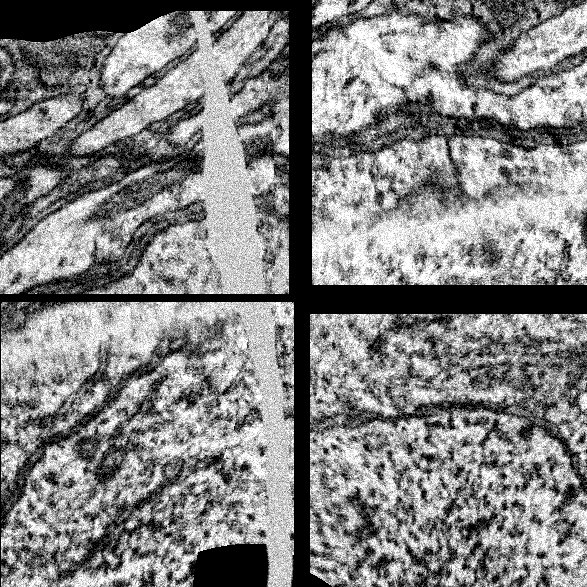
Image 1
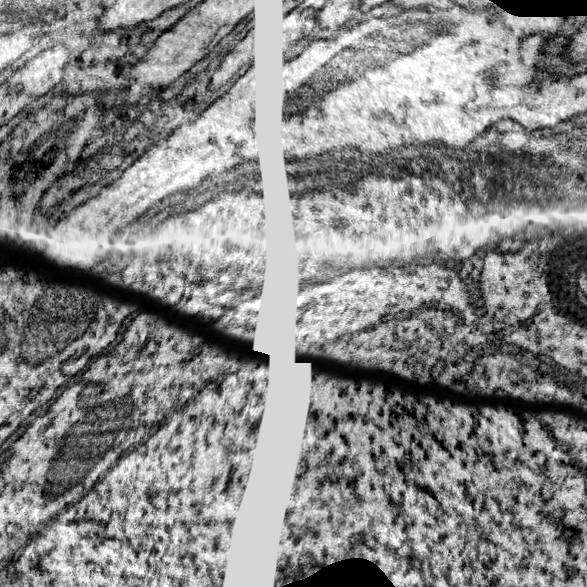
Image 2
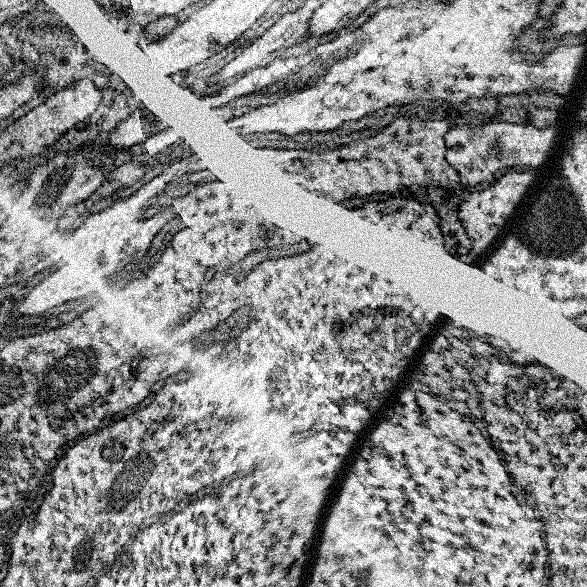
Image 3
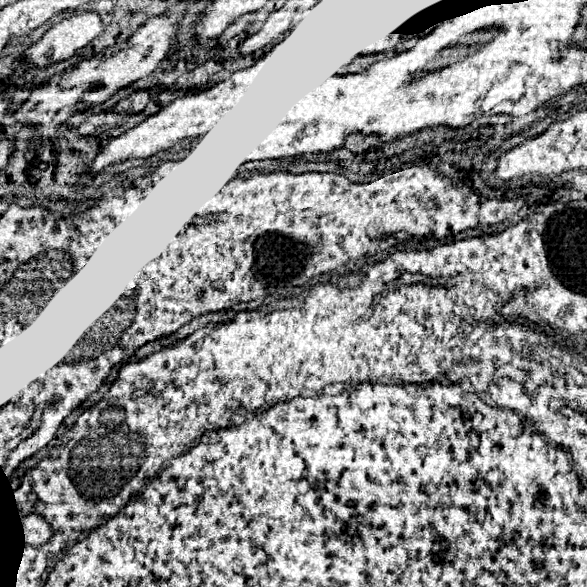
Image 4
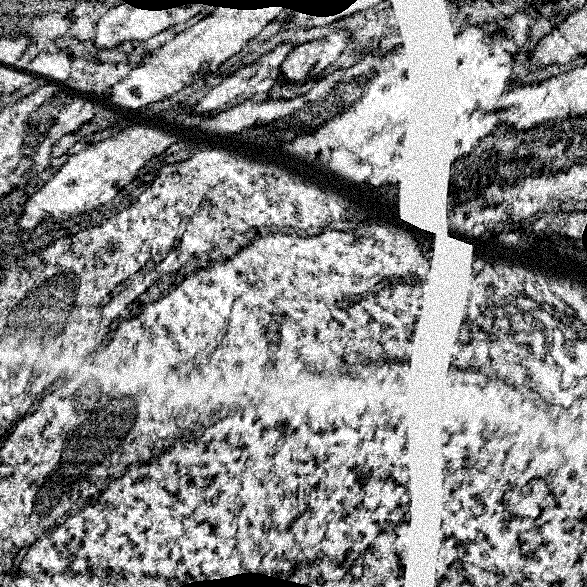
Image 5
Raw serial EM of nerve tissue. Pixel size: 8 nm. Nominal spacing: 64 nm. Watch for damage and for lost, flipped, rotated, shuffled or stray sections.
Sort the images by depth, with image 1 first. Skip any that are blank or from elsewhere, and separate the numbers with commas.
1, 3, 5, 2, 4

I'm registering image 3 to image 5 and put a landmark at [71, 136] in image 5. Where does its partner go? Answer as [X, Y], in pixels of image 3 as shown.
[88, 195]

